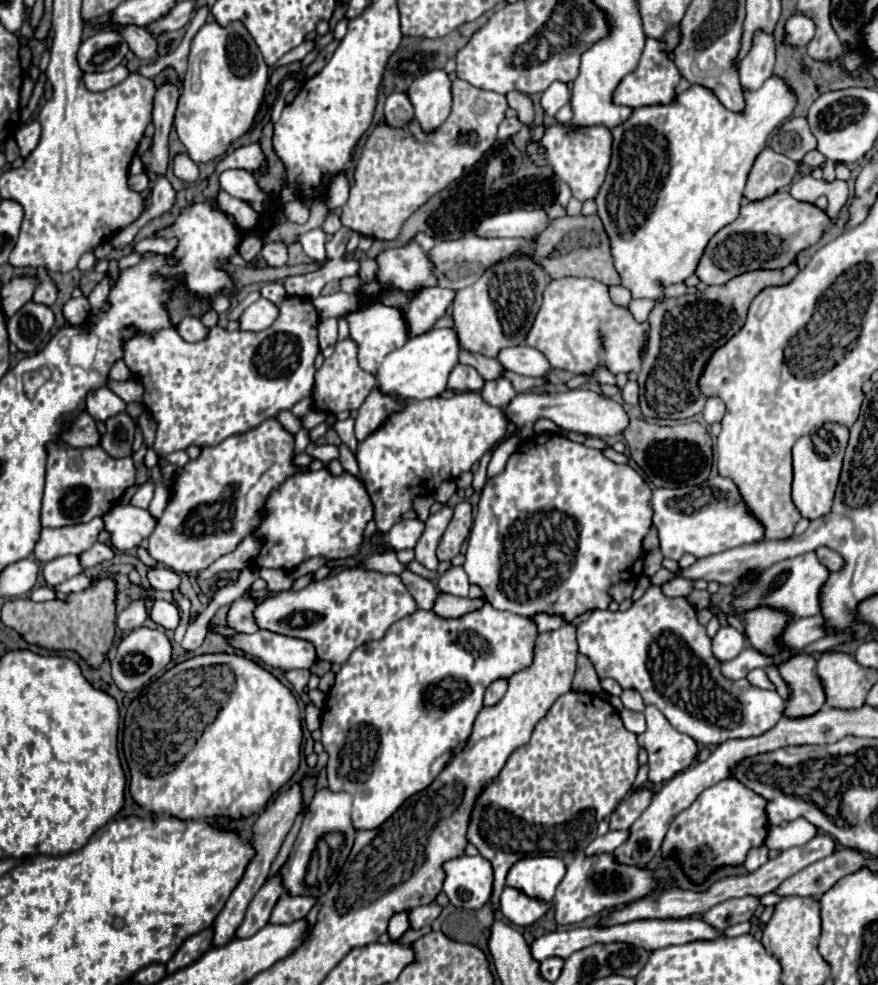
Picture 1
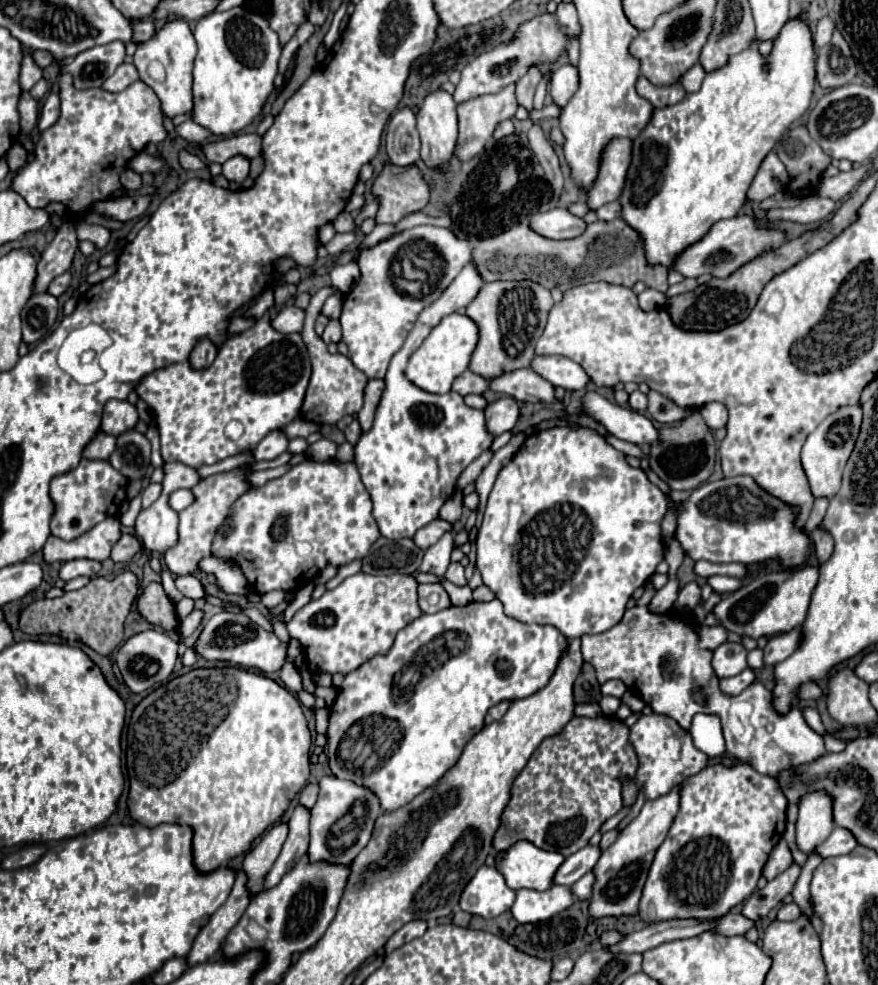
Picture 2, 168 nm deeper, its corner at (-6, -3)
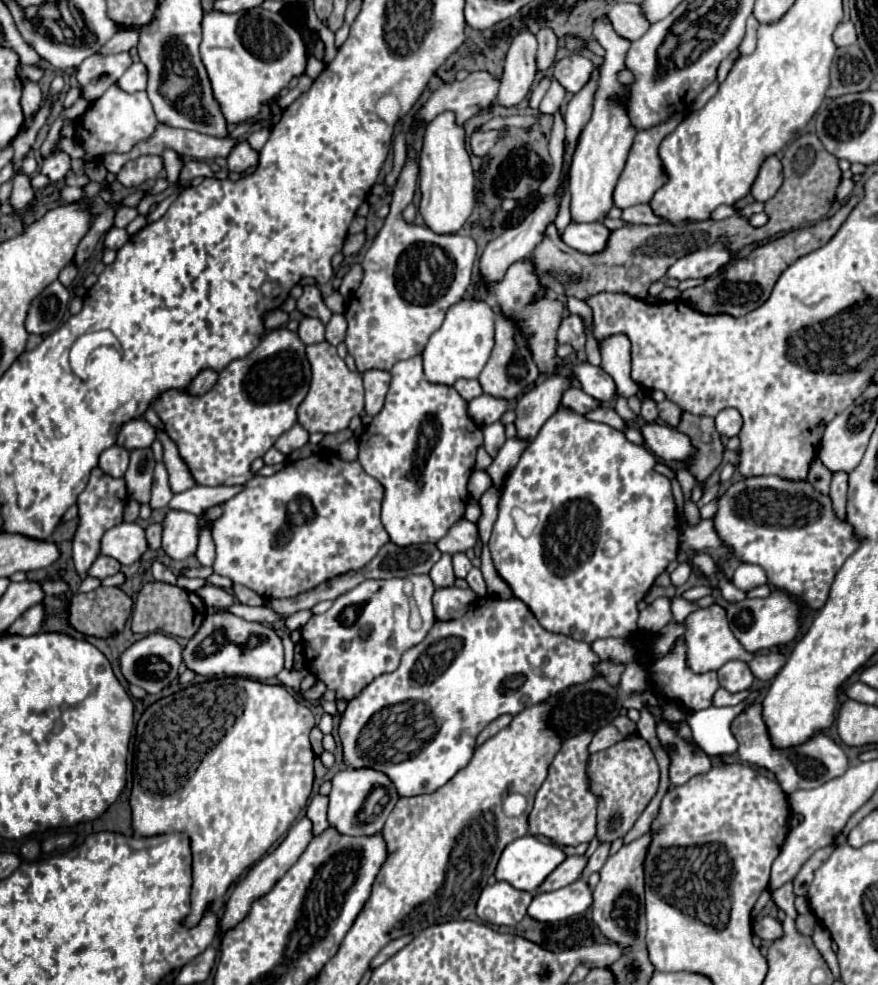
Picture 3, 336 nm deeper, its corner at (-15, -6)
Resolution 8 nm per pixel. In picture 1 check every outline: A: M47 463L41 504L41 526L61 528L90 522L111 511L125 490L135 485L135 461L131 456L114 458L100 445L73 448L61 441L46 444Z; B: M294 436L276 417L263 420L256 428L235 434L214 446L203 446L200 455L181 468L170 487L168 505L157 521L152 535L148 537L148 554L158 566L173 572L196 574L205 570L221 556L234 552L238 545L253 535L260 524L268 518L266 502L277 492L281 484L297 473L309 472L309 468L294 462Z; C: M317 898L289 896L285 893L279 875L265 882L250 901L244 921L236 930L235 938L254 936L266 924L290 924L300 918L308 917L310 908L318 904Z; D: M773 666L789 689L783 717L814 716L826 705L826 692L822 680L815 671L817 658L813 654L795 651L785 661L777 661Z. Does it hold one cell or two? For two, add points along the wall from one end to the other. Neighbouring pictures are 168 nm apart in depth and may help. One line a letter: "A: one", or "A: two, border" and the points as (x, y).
A: one
B: one
C: two, border (284, 893), (275, 901), (269, 918), (270, 922)
D: one

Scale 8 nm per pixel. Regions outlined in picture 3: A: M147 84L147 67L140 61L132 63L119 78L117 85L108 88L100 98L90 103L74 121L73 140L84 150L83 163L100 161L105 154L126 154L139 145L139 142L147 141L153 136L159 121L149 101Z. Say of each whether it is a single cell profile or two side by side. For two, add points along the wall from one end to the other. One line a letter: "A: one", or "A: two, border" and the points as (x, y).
A: two, border (118, 84), (120, 89), (128, 92), (145, 90)

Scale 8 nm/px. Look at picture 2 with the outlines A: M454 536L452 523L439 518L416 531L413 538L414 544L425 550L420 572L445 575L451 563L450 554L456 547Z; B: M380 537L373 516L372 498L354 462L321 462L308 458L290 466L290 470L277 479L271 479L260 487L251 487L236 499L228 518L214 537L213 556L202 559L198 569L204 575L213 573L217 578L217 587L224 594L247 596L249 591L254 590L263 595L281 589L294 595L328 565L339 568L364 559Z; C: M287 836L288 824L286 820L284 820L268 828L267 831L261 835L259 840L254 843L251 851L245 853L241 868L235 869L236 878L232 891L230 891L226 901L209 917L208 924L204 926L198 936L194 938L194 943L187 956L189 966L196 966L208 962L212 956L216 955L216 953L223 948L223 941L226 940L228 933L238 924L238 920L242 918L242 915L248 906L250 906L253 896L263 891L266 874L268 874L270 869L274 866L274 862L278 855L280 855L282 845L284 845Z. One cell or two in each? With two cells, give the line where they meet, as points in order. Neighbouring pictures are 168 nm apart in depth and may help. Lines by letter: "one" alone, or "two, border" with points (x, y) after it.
A: two, border (452, 532), (447, 531), (428, 548), (424, 549)
B: two, border (212, 556), (231, 562), (242, 573), (250, 590)
C: two, border (241, 867), (246, 875), (246, 886), (253, 895)

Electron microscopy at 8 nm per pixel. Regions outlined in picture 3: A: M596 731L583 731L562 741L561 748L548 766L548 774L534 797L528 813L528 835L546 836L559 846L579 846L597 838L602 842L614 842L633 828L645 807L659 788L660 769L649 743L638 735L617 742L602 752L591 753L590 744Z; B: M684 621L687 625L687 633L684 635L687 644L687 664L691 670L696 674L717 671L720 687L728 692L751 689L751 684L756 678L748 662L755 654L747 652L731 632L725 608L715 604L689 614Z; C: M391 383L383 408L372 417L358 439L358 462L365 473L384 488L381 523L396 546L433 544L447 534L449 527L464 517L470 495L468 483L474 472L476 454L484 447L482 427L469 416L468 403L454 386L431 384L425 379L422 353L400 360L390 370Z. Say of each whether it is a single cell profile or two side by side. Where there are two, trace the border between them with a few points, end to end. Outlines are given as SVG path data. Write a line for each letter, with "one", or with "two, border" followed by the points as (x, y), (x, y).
A: two, border (592, 753), (586, 771), (590, 778), (590, 788), (600, 797), (596, 809), (596, 837)
B: two, border (747, 663), (741, 658), (730, 659), (716, 670)
C: one

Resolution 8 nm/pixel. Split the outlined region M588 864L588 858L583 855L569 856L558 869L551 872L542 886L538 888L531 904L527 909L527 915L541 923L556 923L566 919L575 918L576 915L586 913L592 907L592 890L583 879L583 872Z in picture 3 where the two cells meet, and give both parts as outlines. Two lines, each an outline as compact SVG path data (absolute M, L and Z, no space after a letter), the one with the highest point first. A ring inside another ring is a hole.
M583 855L569 856L563 861L558 869L551 872L550 877L546 878L542 886L538 888L538 893L551 892L570 886L573 882L583 879L583 872L588 864L588 858Z
M582 879L563 889L535 893L527 915L541 923L556 923L586 913L592 902L592 890Z

